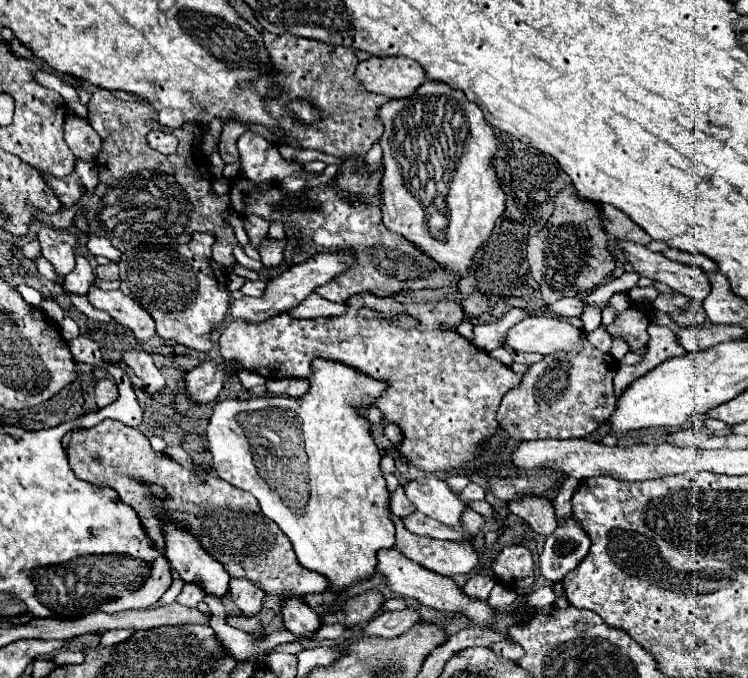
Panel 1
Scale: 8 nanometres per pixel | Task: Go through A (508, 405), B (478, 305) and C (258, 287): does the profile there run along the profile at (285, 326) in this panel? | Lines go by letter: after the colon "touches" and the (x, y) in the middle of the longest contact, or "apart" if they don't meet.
A: touches (501, 400)
B: touches (462, 307)
C: apart

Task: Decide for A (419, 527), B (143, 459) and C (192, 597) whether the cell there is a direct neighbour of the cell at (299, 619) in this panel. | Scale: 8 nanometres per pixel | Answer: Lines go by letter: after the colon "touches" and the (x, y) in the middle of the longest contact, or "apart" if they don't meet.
A: apart
B: touches (293, 594)
C: apart

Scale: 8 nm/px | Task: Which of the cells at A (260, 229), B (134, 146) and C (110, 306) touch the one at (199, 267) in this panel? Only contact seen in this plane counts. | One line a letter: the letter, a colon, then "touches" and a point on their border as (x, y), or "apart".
A: apart
B: touches (212, 246)
C: touches (142, 306)

